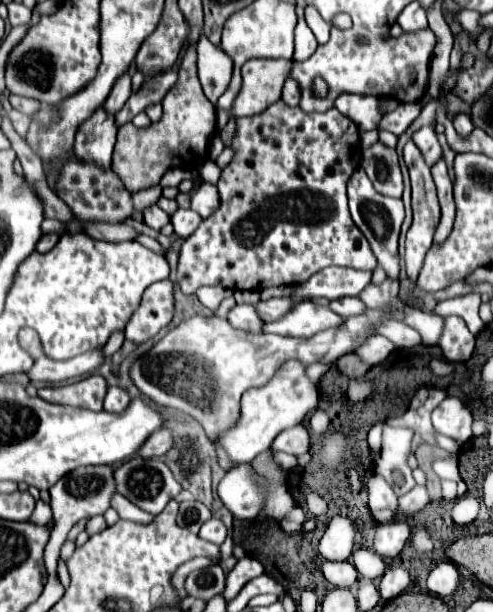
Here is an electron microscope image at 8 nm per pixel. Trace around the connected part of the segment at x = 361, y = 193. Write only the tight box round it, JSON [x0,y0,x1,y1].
[347,169,405,279]

